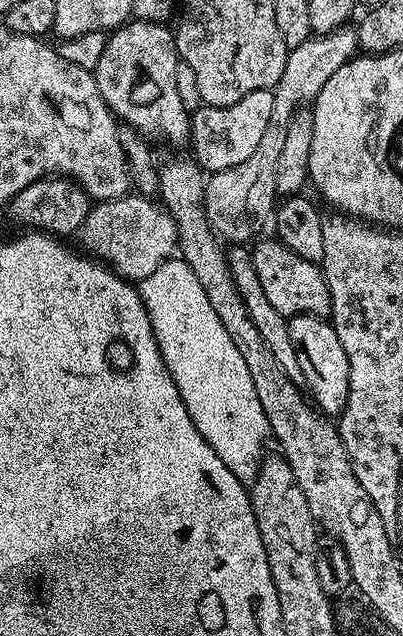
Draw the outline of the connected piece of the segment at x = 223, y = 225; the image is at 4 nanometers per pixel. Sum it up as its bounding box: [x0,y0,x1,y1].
[205,24,358,243]

